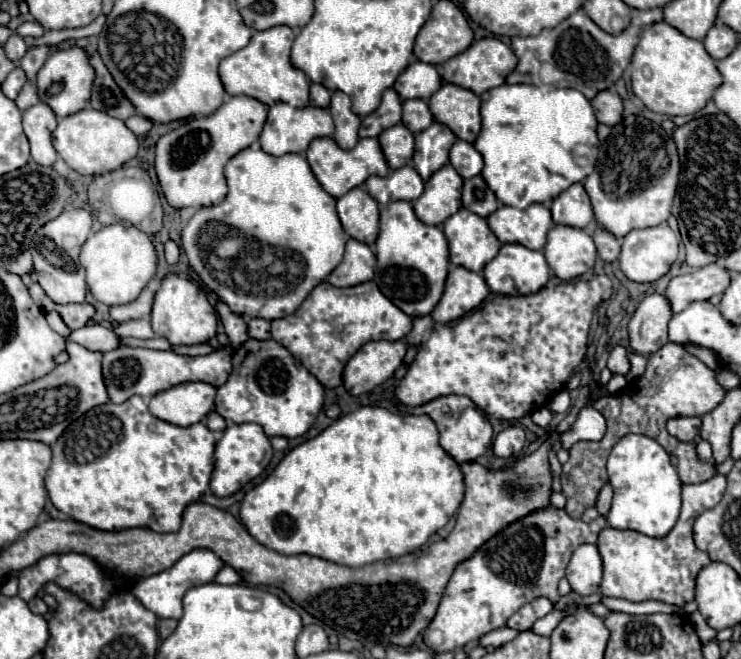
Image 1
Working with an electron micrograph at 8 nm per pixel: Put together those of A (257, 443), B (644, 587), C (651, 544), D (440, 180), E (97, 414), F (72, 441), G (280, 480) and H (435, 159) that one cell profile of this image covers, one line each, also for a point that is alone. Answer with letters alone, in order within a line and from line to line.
A
B C
D
E F
G
H

